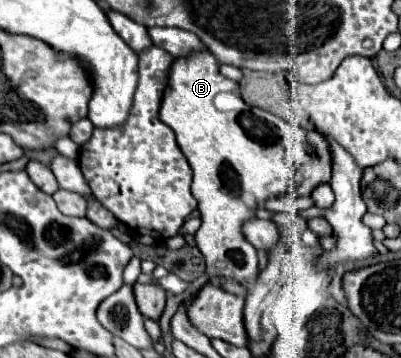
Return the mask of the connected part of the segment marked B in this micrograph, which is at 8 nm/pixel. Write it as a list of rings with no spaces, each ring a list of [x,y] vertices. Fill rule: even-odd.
[[[198,52],[198,54],[192,54],[188,58],[176,58],[176,62],[172,64],[172,72],[170,72],[170,80],[168,80],[168,88],[164,92],[164,98],[162,98],[162,108],[160,108],[160,120],[164,124],[168,124],[174,134],[176,134],[176,142],[180,146],[180,150],[184,152],[184,156],[188,158],[188,164],[190,168],[194,170],[194,182],[192,182],[192,194],[194,198],[198,200],[198,212],[200,212],[200,220],[202,220],[202,226],[198,228],[196,232],[196,244],[200,248],[200,252],[204,254],[204,260],[206,260],[206,272],[210,276],[228,276],[240,284],[244,284],[246,280],[250,278],[256,278],[258,276],[258,256],[256,256],[256,248],[252,248],[252,244],[248,244],[248,240],[244,238],[242,234],[242,224],[246,224],[248,220],[254,220],[256,218],[256,210],[262,208],[262,204],[270,198],[276,198],[276,196],[286,196],[286,194],[296,194],[296,196],[310,196],[314,192],[314,188],[318,188],[320,184],[326,184],[330,182],[332,178],[332,168],[334,168],[334,160],[332,160],[332,152],[330,152],[330,144],[326,140],[324,134],[320,134],[316,128],[292,128],[282,116],[276,116],[272,112],[266,112],[262,108],[249,107],[241,97],[239,84],[236,84],[234,80],[228,80],[224,78],[220,72],[218,72],[218,60],[210,54],[210,52]]]

